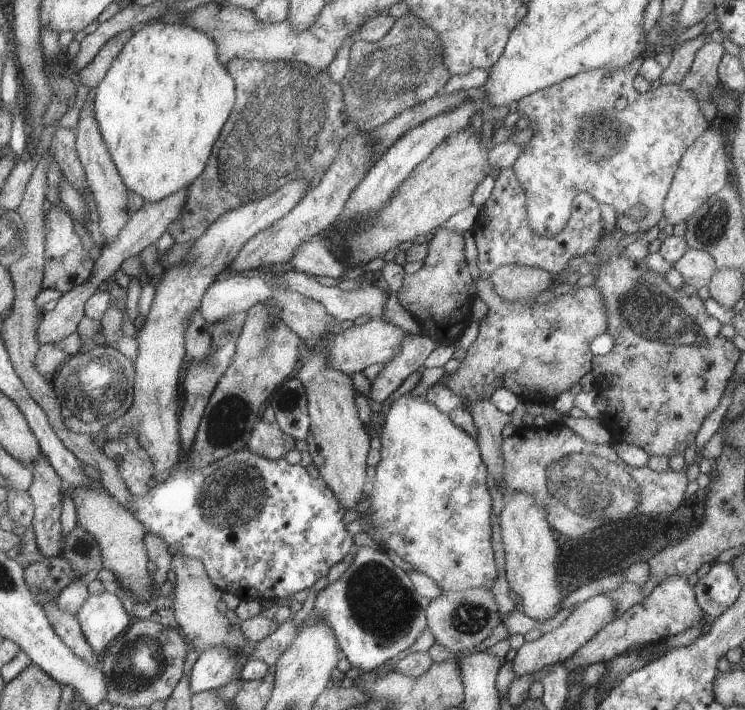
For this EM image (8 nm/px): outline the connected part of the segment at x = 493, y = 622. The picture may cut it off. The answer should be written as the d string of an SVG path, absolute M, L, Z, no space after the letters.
M472 588L460 592L442 591L441 596L431 600L427 609L427 626L434 635L435 643L452 652L474 651L491 631L501 622L496 601L491 590Z

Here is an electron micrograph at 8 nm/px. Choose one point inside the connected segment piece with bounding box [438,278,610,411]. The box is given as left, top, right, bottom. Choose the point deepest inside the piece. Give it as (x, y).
(545, 347)

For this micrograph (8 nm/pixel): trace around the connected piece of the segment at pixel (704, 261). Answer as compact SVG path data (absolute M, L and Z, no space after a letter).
M688 247L684 256L673 264L673 268L684 277L686 285L700 289L711 284L718 266L708 252Z

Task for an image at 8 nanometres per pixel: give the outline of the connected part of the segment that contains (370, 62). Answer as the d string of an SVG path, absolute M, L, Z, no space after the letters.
M410 12L397 18L390 32L378 42L357 40L351 46L349 65L350 70L340 84L347 97L348 114L364 132L373 131L405 110L436 98L453 76L444 66L440 34Z

